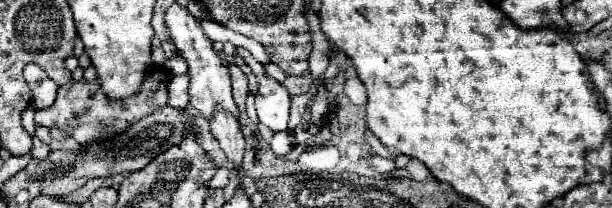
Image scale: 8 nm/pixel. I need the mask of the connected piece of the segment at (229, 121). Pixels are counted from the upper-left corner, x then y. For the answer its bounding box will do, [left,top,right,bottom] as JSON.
[211,110,245,172]

